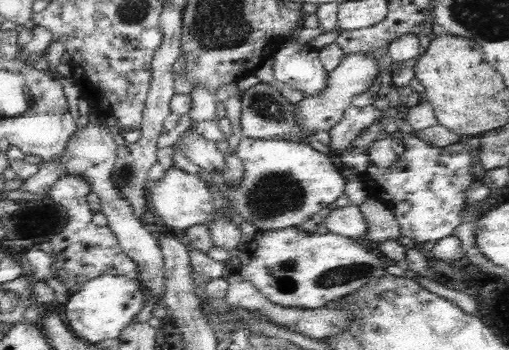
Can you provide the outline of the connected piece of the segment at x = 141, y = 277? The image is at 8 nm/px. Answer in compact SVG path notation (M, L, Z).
M89 123L83 128L77 128L64 149L52 159L42 161L37 174L25 179L20 189L33 194L45 193L58 182L59 178L67 178L67 176L82 178L91 187L91 192L97 194L101 201L100 212L103 212L107 218L110 233L116 237L123 252L138 266L137 279L145 290L146 300L135 319L147 321L153 316L153 308L163 300L167 292L164 256L154 230L143 224L135 215L135 207L127 201L121 186L117 186L113 180L113 168L117 160L117 148L119 148L115 143L115 135L112 127L103 128L101 124Z

